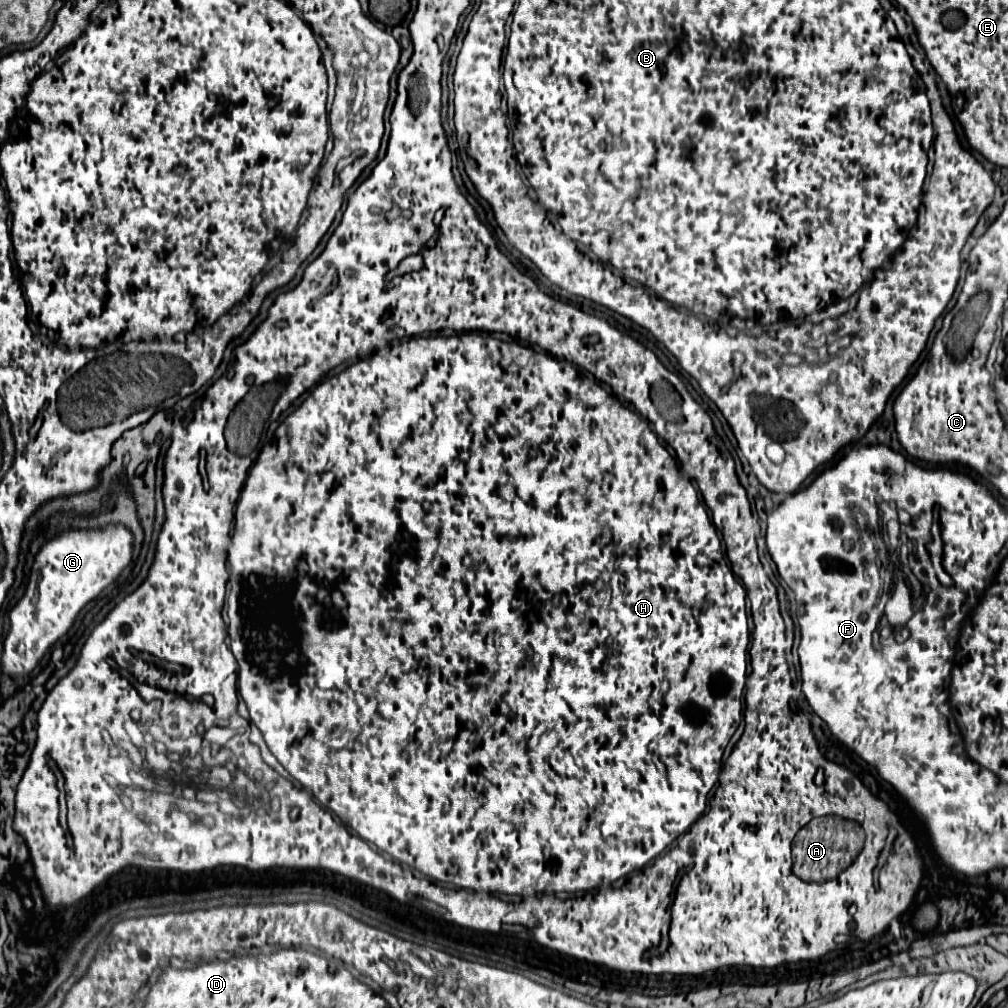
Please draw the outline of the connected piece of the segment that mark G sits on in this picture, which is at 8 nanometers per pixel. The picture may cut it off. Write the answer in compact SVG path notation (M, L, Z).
M113 524L103 530L91 530L91 532L63 532L61 536L57 536L55 540L51 540L43 546L39 556L35 558L35 566L31 570L31 580L27 584L27 592L23 594L23 598L17 602L17 606L9 614L11 630L9 630L9 636L5 638L3 656L1 656L3 672L7 676L15 678L15 676L29 674L39 664L43 654L73 626L73 620L77 618L79 610L89 600L95 600L105 586L115 582L119 572L131 562L132 545L131 532L121 524Z

